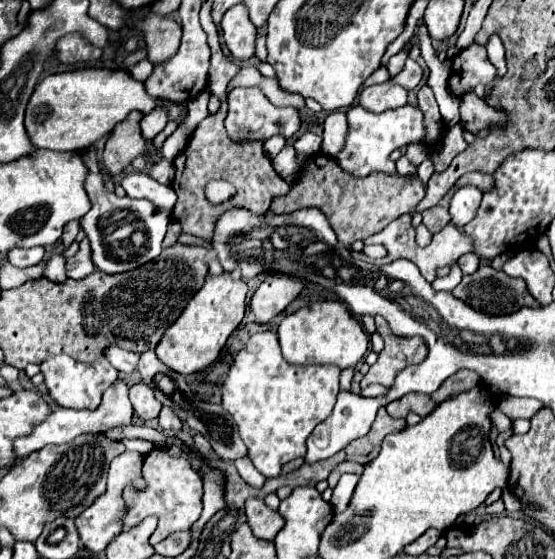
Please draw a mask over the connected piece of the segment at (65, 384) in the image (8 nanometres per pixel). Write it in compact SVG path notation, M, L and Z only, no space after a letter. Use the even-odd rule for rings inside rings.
M55 356L55 358L49 358L47 362L41 364L41 372L45 376L49 396L59 406L75 408L75 410L99 406L101 394L119 378L119 372L105 358L101 358L99 362L93 362L93 364L83 364L79 360L67 358L67 356Z

